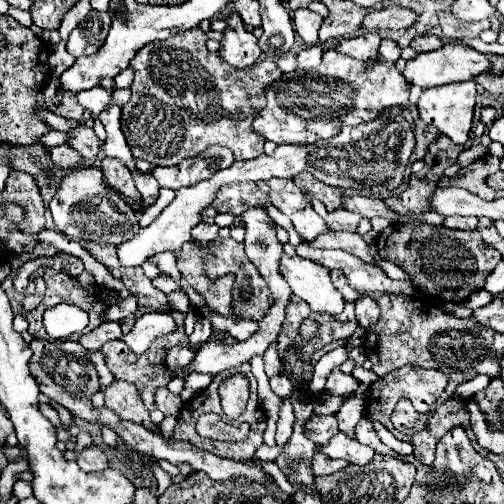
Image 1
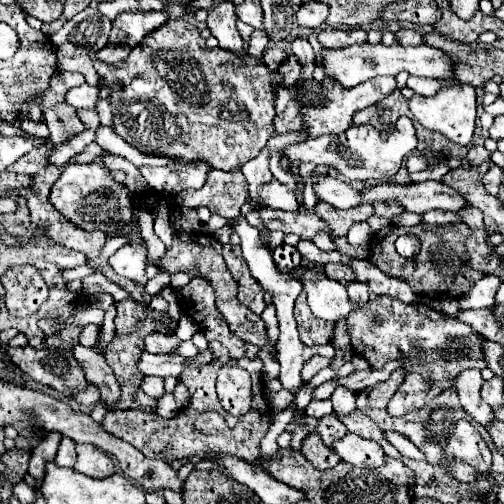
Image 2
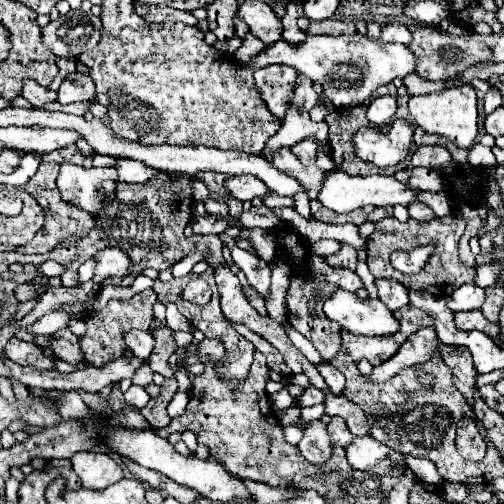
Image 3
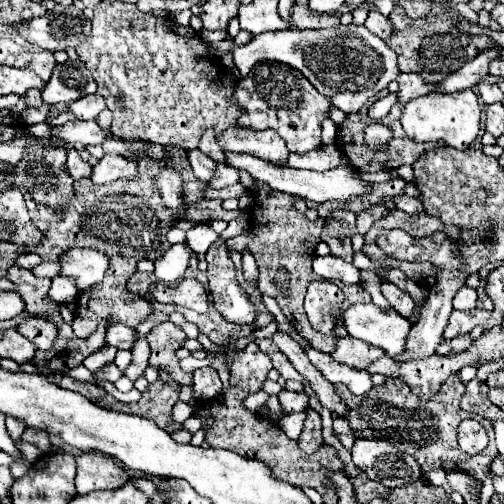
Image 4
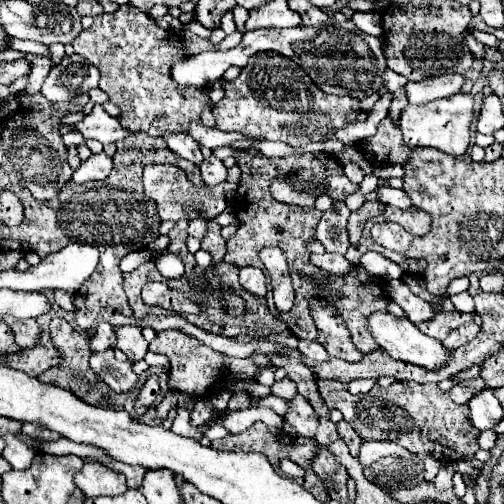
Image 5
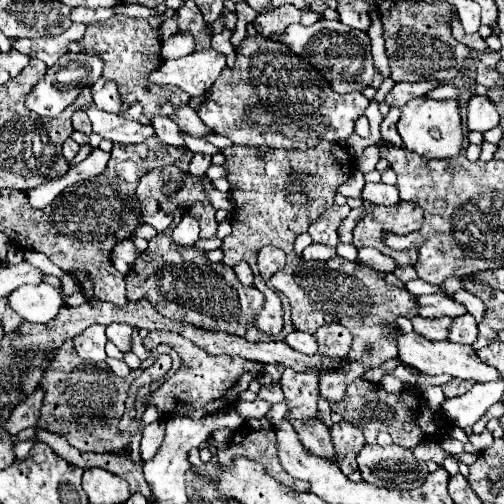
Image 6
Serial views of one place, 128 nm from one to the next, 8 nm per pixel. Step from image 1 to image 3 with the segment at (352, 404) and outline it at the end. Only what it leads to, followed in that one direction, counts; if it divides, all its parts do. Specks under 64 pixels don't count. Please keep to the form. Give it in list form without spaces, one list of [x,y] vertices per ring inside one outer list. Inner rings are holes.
[[[322,362],[322,364],[318,364],[316,368],[320,370],[320,374],[322,374],[322,378],[326,380],[328,388],[330,388],[334,394],[342,394],[342,390],[344,390],[344,374],[342,374],[338,368],[334,368],[332,364],[328,364],[328,362]]]

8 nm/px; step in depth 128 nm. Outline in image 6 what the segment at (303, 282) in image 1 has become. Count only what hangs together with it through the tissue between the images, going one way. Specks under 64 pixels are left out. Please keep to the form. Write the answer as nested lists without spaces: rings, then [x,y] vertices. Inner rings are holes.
[[[400,330],[394,332],[396,340],[398,340],[398,356],[402,358],[402,362],[414,366],[416,370],[420,370],[422,374],[448,374],[448,376],[458,376],[464,380],[474,380],[474,382],[494,382],[500,380],[500,372],[496,372],[496,368],[484,364],[472,346],[466,344],[454,344],[450,340],[444,342],[432,342],[426,340],[424,336],[410,332],[410,334],[402,334]]]

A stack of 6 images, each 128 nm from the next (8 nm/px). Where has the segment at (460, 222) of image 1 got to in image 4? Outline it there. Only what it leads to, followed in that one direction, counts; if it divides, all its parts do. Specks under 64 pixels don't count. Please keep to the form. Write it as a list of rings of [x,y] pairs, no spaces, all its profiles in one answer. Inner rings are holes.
[[[406,194],[396,196],[396,198],[394,198],[394,204],[396,204],[398,210],[402,210],[402,212],[406,212],[406,214],[418,214],[418,212],[424,210],[418,198],[410,198],[410,196],[406,196]]]

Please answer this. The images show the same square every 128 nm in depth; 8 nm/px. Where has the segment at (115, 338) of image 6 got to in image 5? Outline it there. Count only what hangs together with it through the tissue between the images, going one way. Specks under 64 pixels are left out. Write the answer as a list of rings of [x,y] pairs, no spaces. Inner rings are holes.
[[[136,324],[116,326],[116,348],[120,348],[132,362],[144,358],[148,350],[148,342],[142,336],[142,328]]]

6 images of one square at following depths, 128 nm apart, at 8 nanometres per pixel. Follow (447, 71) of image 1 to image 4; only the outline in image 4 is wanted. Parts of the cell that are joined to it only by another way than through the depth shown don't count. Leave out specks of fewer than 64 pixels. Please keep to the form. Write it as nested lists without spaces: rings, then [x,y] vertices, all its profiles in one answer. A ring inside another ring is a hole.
[[[336,26],[326,30],[280,30],[280,32],[262,32],[260,36],[252,36],[252,40],[244,46],[236,46],[232,52],[234,66],[246,76],[256,62],[276,60],[284,62],[296,70],[300,70],[312,86],[332,98],[334,106],[344,112],[360,110],[372,96],[388,86],[388,82],[396,80],[400,74],[396,64],[396,54],[374,36],[364,26]]]

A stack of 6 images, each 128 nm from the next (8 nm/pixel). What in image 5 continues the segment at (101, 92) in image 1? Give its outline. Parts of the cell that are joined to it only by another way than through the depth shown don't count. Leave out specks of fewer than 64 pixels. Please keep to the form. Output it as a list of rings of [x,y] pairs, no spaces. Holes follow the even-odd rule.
[[[72,54],[64,56],[58,66],[52,66],[48,78],[42,84],[42,94],[50,102],[68,102],[74,96],[96,88],[98,80],[98,68],[94,64],[88,64],[88,60],[82,56]]]

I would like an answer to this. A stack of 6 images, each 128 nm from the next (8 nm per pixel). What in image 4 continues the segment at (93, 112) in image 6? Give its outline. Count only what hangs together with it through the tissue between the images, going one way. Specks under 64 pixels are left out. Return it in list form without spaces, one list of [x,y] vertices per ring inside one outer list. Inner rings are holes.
[[[72,120],[54,128],[54,134],[62,140],[68,140],[70,144],[102,144],[104,140],[112,138],[112,132],[108,128],[102,128],[96,120]]]

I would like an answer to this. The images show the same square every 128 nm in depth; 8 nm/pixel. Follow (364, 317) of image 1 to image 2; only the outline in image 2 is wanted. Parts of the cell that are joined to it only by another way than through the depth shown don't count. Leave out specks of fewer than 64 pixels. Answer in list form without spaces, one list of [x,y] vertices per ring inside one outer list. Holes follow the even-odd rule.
[[[354,280],[354,282],[348,282],[346,284],[346,290],[348,290],[348,296],[350,296],[350,300],[356,300],[356,302],[360,302],[362,306],[368,302],[368,298],[370,298],[370,292],[368,292],[368,284],[360,284],[358,280]]]

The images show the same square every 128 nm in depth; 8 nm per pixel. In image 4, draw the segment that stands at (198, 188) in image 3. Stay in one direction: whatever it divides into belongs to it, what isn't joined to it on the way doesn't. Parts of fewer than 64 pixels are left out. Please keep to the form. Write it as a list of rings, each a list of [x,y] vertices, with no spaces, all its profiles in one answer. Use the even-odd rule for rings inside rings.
[[[234,184],[234,186],[228,186],[228,188],[222,188],[222,190],[212,190],[210,186],[206,188],[208,192],[206,192],[206,198],[222,198],[222,200],[226,200],[226,198],[240,198],[240,194],[244,192],[244,188],[240,186],[240,184]]]

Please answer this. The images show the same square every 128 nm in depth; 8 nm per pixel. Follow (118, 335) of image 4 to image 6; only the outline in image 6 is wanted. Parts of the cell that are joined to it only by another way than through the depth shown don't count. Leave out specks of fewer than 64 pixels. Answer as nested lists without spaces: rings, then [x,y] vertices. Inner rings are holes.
[[[94,324],[92,328],[84,330],[78,338],[74,338],[74,348],[80,352],[80,356],[88,362],[98,363],[107,358],[105,352],[106,326]]]

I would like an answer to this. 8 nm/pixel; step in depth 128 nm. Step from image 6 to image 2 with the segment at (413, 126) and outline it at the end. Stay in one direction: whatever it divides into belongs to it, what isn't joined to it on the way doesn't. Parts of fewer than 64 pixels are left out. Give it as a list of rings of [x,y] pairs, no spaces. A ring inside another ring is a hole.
[[[456,84],[456,86],[440,90],[434,96],[414,94],[410,98],[410,112],[414,114],[414,118],[424,128],[444,134],[454,144],[470,146],[470,140],[472,140],[472,134],[474,134],[474,120],[476,120],[476,92],[474,92],[474,86]]]

